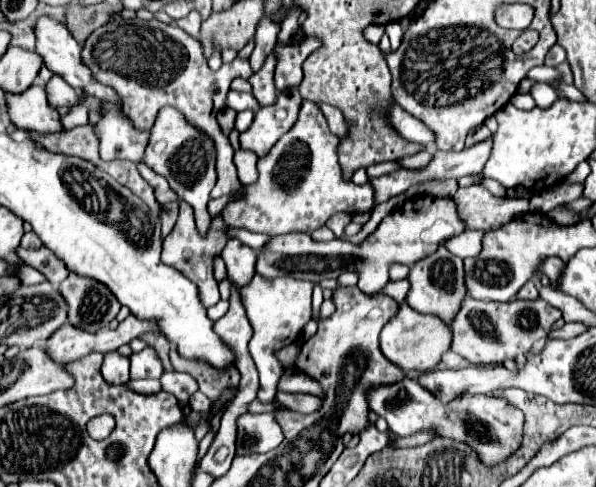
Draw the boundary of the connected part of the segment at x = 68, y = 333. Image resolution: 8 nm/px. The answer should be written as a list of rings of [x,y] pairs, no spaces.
[[[133,314],[129,318],[125,318],[115,330],[101,328],[99,332],[81,332],[81,328],[65,324],[57,332],[53,332],[53,336],[49,336],[45,340],[43,348],[45,348],[45,352],[49,352],[49,356],[53,356],[51,360],[69,363],[79,360],[79,358],[85,358],[87,354],[93,354],[93,352],[101,352],[101,354],[115,352],[119,346],[129,344],[133,338],[139,338],[141,334],[153,332],[153,330],[157,330],[157,324],[149,324],[149,320],[137,320],[137,316],[133,316]]]

